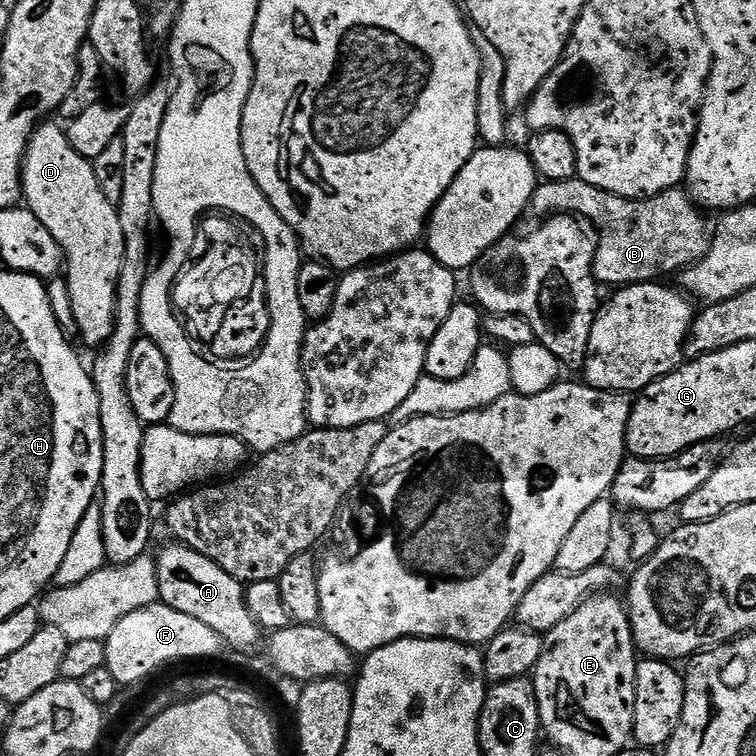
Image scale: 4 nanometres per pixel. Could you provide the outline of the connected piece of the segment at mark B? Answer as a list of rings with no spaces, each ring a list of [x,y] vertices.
[[[579,178],[562,182],[550,180],[537,187],[530,208],[540,218],[575,214],[587,221],[594,232],[596,227],[598,239],[592,272],[604,286],[647,284],[668,278],[664,276],[697,264],[707,254],[710,243],[710,224],[704,221],[705,213],[687,191],[680,188],[671,188],[648,200],[627,200],[598,190]]]

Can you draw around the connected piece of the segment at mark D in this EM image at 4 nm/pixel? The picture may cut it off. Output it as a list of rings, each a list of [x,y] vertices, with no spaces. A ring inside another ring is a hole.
[[[53,122],[41,123],[40,127],[32,133],[28,140],[28,151],[24,153],[24,170],[22,173],[22,200],[23,203],[35,214],[38,222],[42,222],[42,226],[46,226],[46,230],[50,230],[52,237],[59,242],[60,251],[63,259],[66,261],[66,279],[68,289],[70,290],[70,302],[74,306],[74,322],[80,331],[79,339],[85,340],[92,347],[92,350],[99,349],[107,344],[110,334],[114,330],[114,322],[116,321],[116,287],[118,286],[118,278],[122,270],[122,262],[126,254],[126,242],[122,238],[122,222],[117,205],[112,204],[106,194],[102,194],[102,186],[98,186],[98,178],[94,178],[94,170],[92,169],[92,161],[82,158],[82,154],[78,154],[78,150],[74,150],[74,146],[70,146],[68,141],[68,133],[63,127],[60,128]]]

